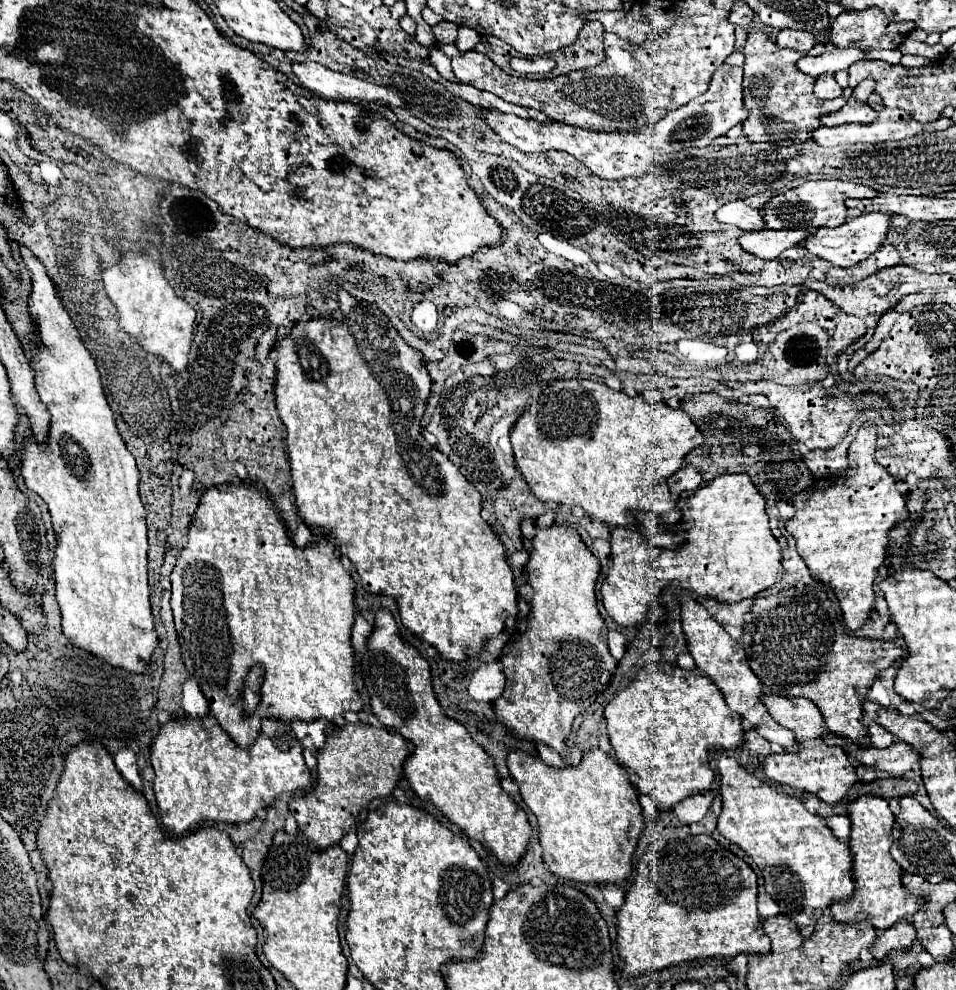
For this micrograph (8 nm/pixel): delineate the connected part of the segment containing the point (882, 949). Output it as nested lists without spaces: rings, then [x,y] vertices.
[[[900,920],[900,922],[896,922],[896,926],[878,934],[878,940],[870,948],[870,952],[878,962],[882,962],[882,960],[886,960],[886,956],[890,952],[910,948],[914,944],[914,940],[916,940],[916,930],[914,930],[912,922],[910,920]]]

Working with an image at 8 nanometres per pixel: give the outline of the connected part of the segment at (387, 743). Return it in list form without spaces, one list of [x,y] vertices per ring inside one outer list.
[[[346,724],[336,734],[328,732],[326,744],[318,750],[318,778],[314,788],[290,800],[290,812],[298,822],[298,830],[316,846],[326,850],[340,844],[340,840],[352,830],[356,818],[374,798],[390,798],[400,782],[406,758],[412,756],[412,744],[400,738],[398,732],[388,728],[376,728],[368,724]]]

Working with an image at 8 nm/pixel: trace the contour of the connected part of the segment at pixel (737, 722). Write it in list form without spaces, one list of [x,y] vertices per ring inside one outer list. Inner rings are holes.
[[[648,664],[606,708],[604,718],[608,724],[610,744],[618,764],[628,772],[630,782],[650,794],[662,812],[670,812],[674,804],[684,798],[704,794],[714,782],[710,768],[710,750],[736,750],[744,744],[742,718],[724,704],[722,692],[706,676],[684,672],[676,664]]]

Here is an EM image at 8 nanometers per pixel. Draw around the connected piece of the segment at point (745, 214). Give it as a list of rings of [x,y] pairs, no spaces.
[[[742,200],[726,202],[716,210],[716,220],[722,224],[732,224],[738,226],[740,230],[762,230],[764,222],[760,216],[760,210],[754,210],[746,206]]]

